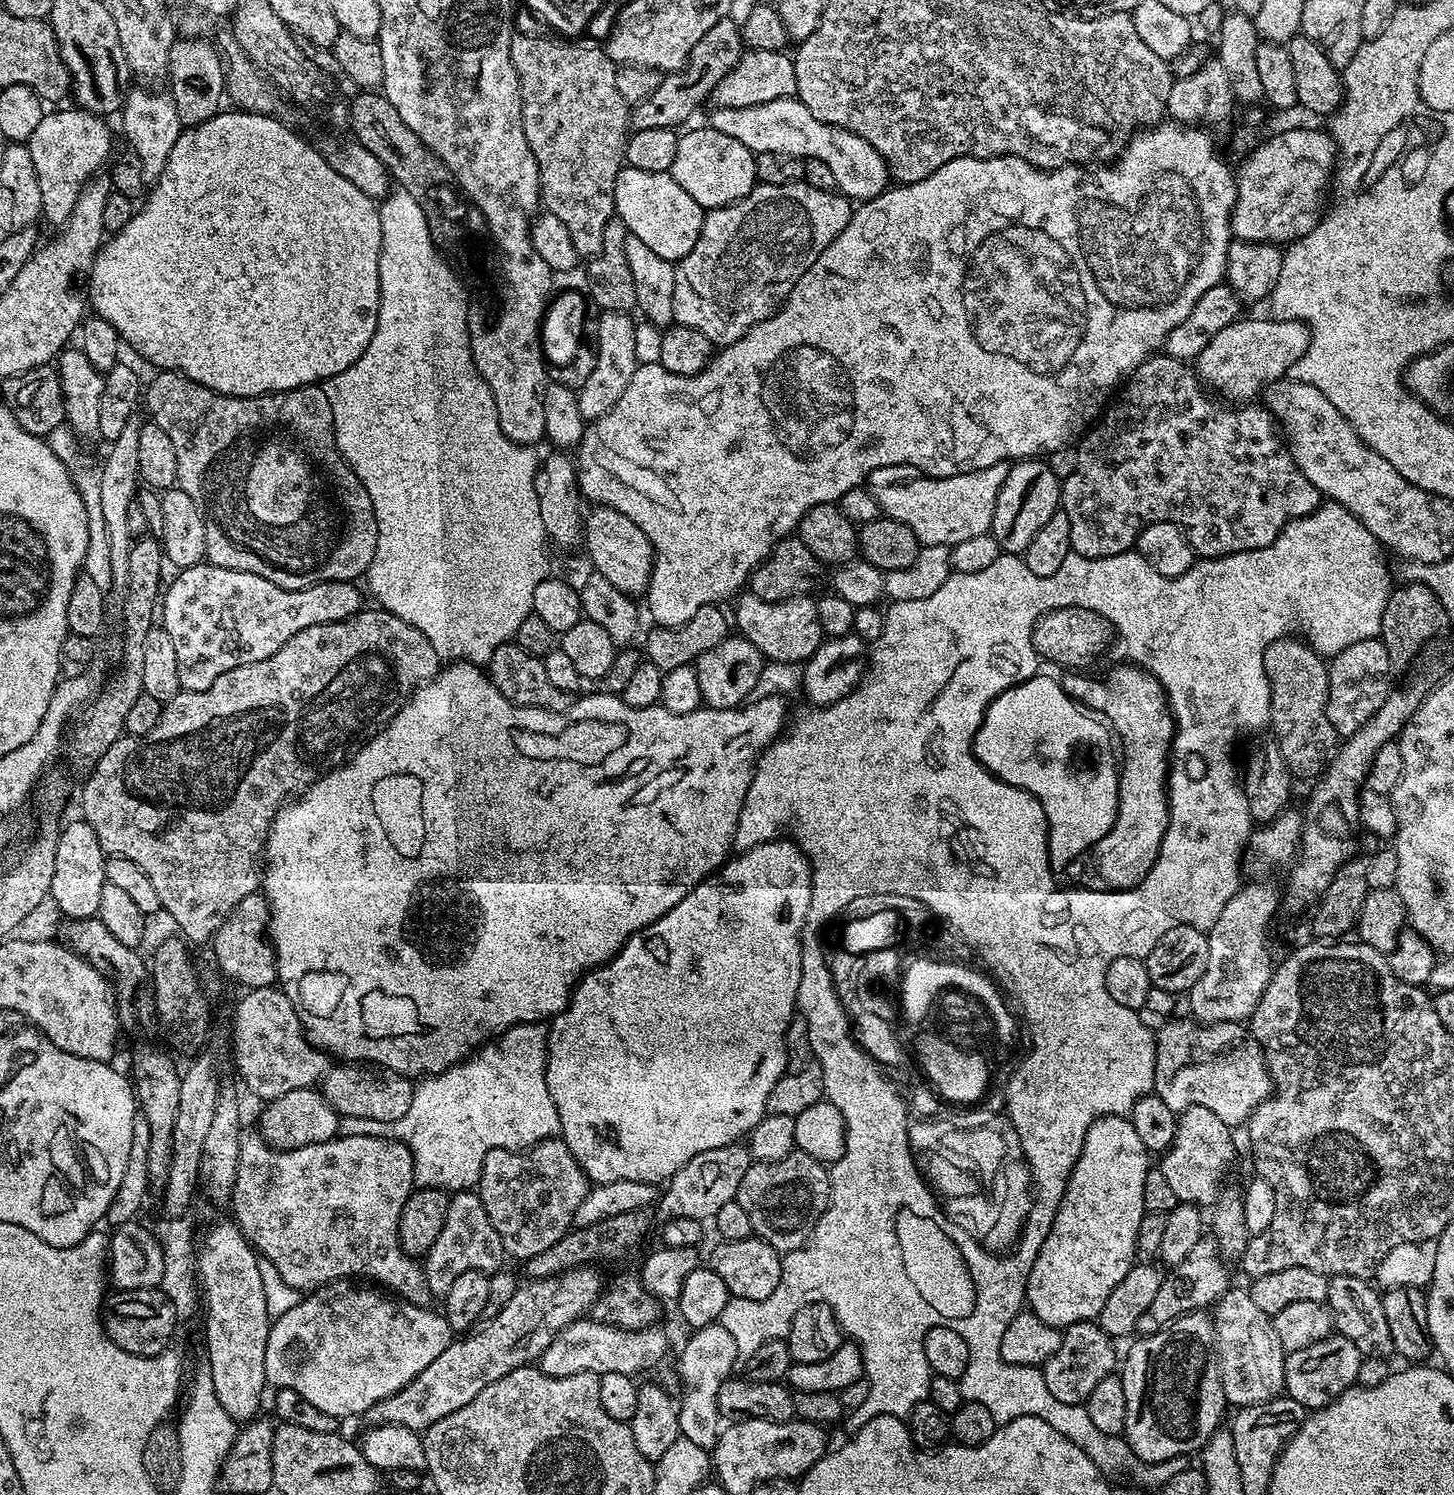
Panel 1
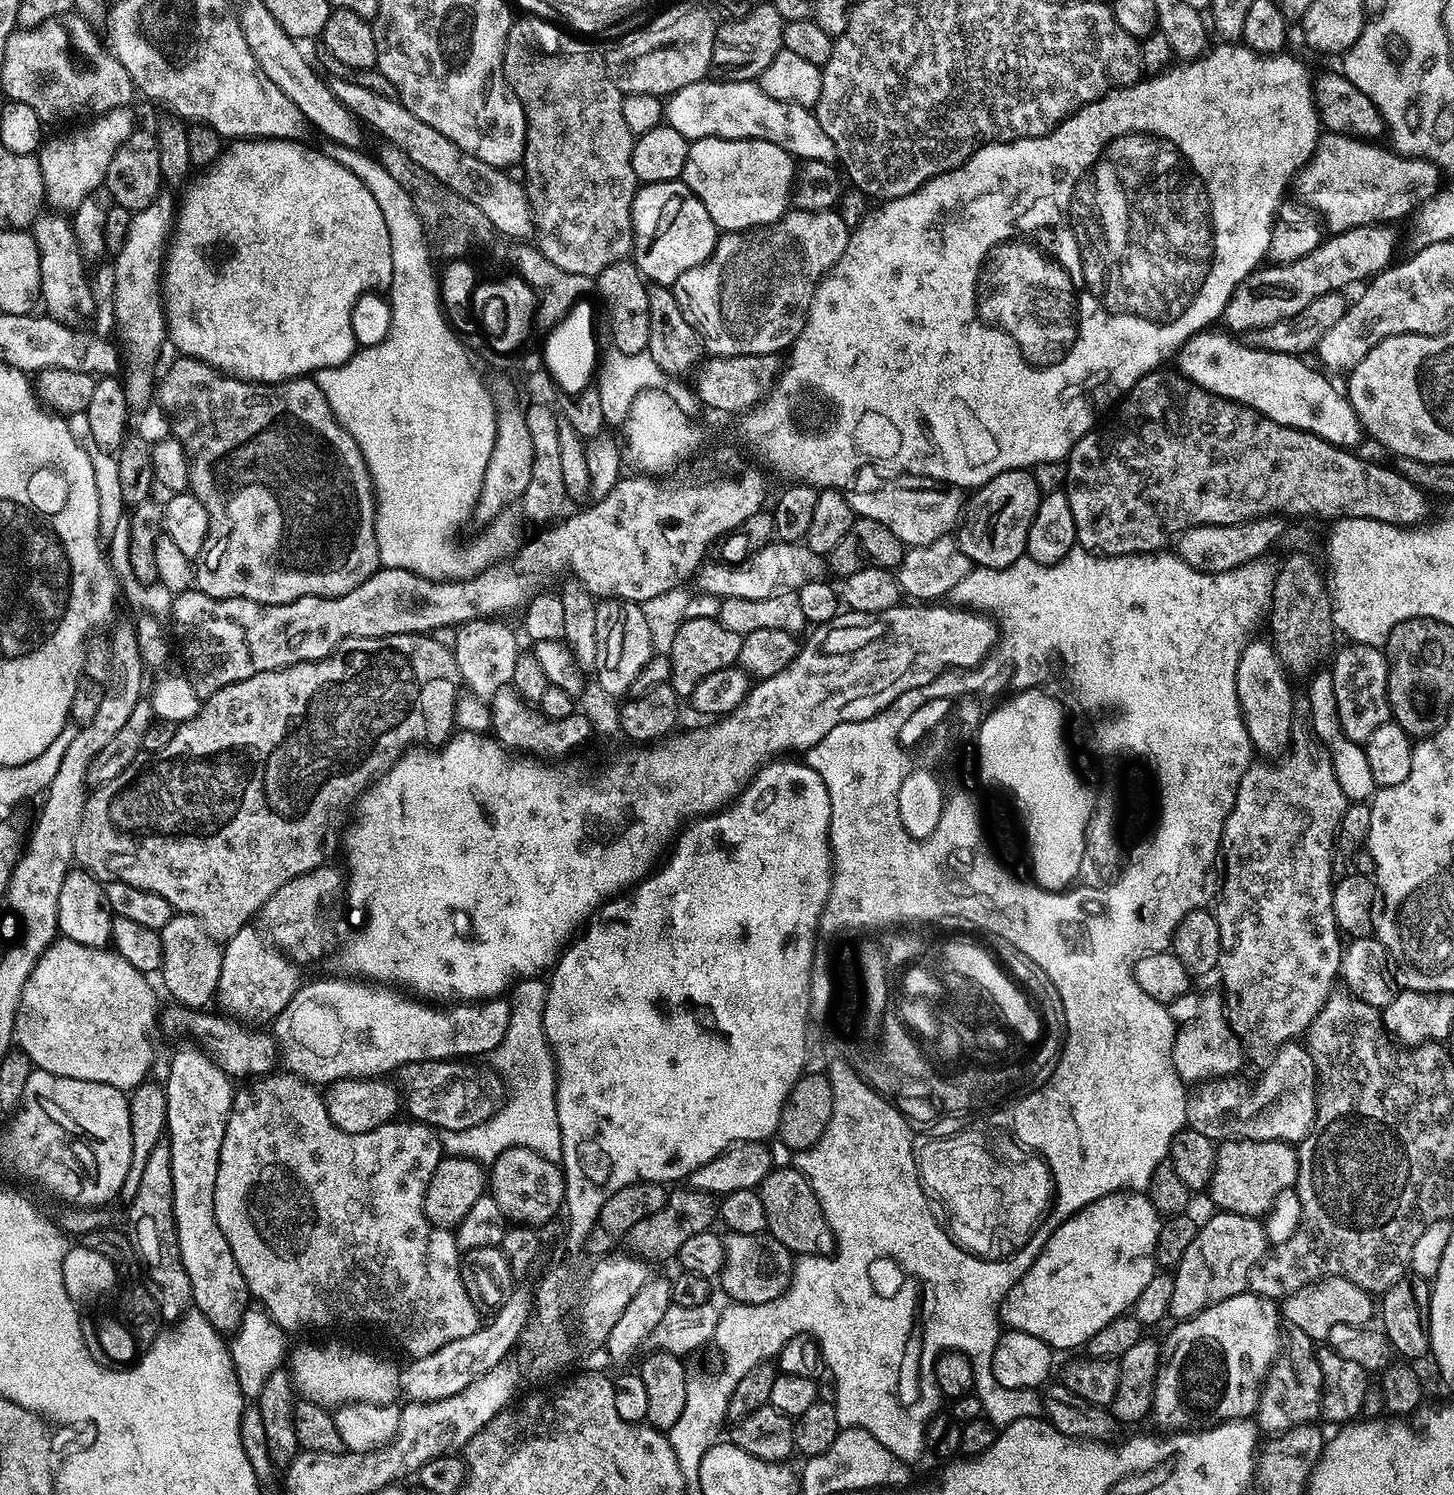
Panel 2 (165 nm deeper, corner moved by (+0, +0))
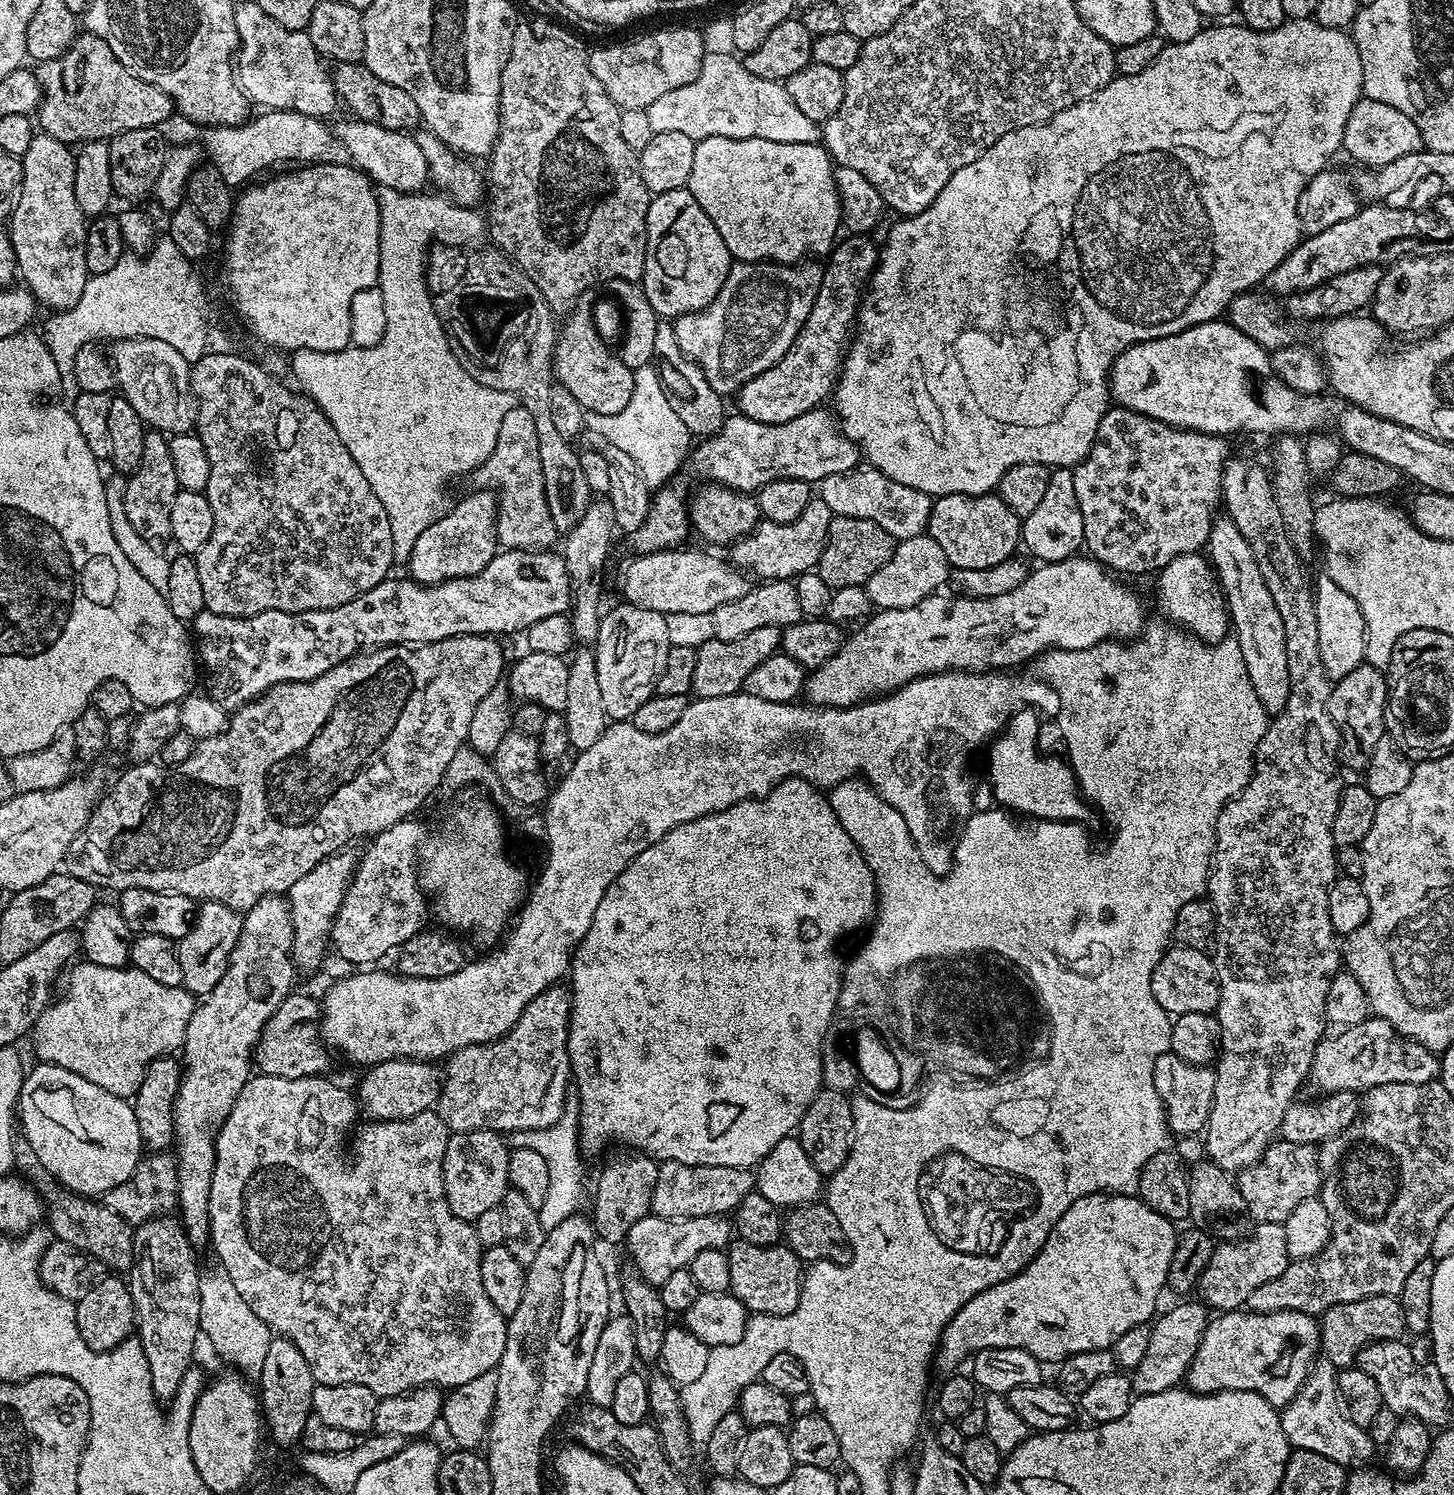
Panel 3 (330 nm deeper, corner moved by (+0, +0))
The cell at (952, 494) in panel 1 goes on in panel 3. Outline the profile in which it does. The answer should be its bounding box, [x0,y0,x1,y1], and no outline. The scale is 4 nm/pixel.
[818,466,933,542]

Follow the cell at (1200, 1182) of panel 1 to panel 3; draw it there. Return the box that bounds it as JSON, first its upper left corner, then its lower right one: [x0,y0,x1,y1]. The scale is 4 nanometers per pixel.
[1235,1139,1320,1224]

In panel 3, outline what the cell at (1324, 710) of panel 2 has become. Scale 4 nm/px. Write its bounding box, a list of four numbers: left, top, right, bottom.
[1313,572,1365,683]

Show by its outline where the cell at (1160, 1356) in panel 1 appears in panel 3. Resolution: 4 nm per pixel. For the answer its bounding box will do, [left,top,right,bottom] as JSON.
[1186,1310,1320,1410]

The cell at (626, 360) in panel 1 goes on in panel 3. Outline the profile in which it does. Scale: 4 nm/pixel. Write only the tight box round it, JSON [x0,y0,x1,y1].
[562,498,617,645]

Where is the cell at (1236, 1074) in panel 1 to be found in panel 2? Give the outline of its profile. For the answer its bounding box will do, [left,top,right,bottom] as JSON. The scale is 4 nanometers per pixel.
[1187,1042,1316,1142]

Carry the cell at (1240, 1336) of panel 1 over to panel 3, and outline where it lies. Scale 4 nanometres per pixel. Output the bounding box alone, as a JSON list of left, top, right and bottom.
[1280,1359,1378,1470]

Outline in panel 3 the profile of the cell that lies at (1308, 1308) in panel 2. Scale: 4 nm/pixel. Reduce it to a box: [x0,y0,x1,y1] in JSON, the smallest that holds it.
[1319,1296,1405,1370]

